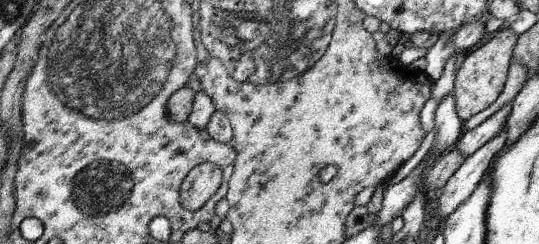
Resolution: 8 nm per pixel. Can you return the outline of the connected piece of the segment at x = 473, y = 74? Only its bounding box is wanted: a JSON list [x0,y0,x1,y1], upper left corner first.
[452,28,518,122]

